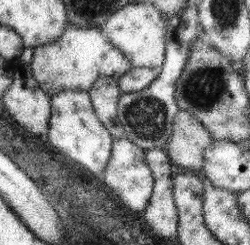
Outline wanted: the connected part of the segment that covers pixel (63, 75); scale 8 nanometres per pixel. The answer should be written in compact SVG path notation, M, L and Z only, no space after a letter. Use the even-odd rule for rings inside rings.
M68 22L64 34L59 36L58 40L35 47L30 67L38 86L52 97L67 90L89 92L100 75L118 80L130 70L131 64L118 48L109 43L100 27L78 26Z

